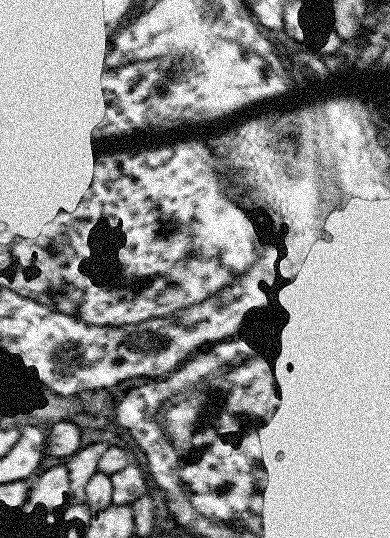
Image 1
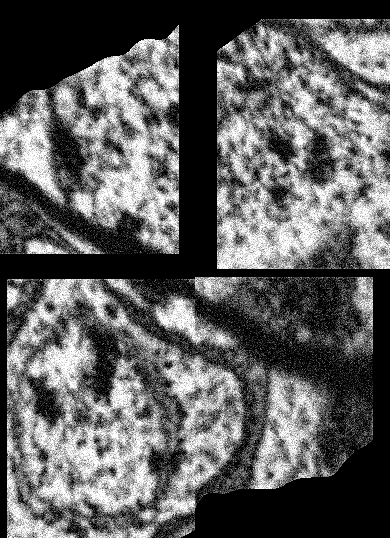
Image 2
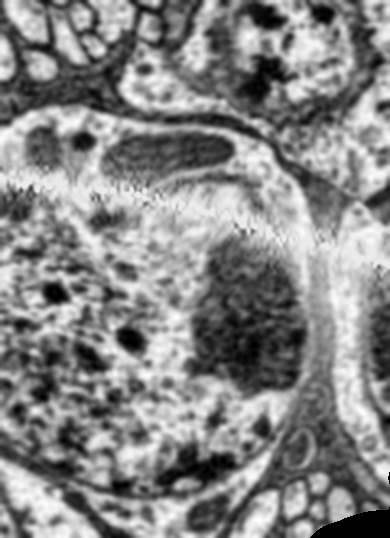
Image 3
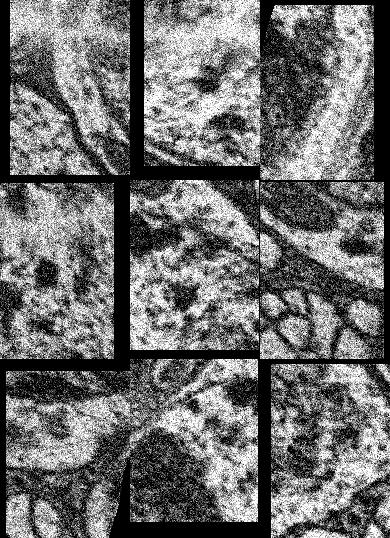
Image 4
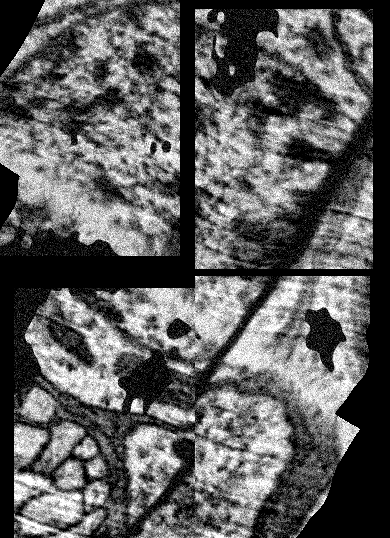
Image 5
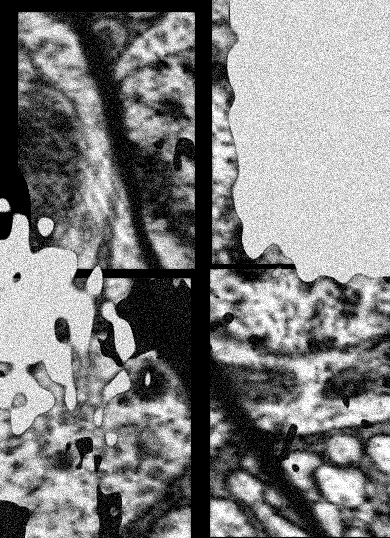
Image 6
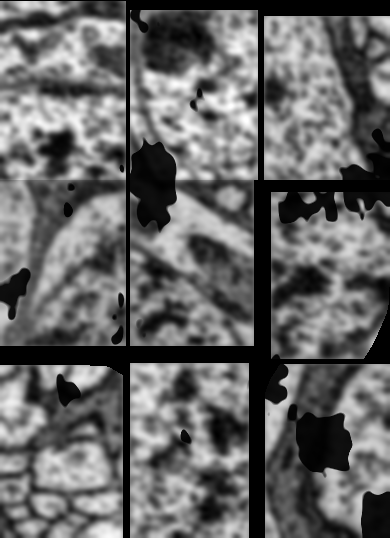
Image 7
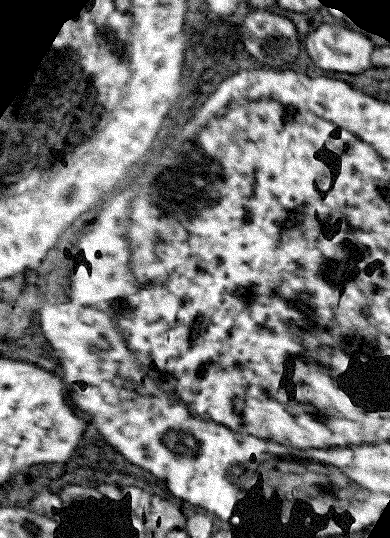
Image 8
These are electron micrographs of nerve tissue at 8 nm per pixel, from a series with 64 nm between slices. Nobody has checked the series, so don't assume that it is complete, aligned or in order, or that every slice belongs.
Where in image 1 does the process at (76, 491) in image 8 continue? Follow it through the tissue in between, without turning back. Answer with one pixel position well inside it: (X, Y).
(144, 510)

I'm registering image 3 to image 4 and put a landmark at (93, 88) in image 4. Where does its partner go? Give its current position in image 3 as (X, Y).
(269, 200)

